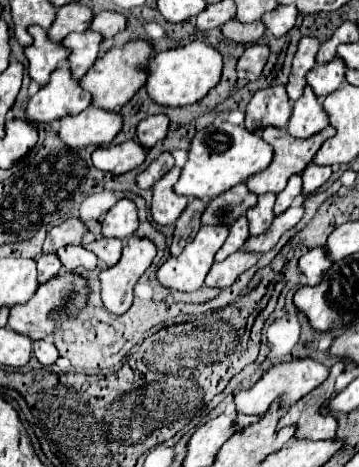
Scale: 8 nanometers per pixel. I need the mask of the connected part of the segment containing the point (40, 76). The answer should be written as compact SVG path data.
M30 27L28 29L30 35L34 37L34 43L30 47L24 49L26 57L28 57L28 73L30 73L30 79L40 83L40 85L46 85L48 79L50 79L50 73L62 63L68 59L70 55L70 49L66 49L62 43L52 43L48 39L48 33L42 31L40 27Z

